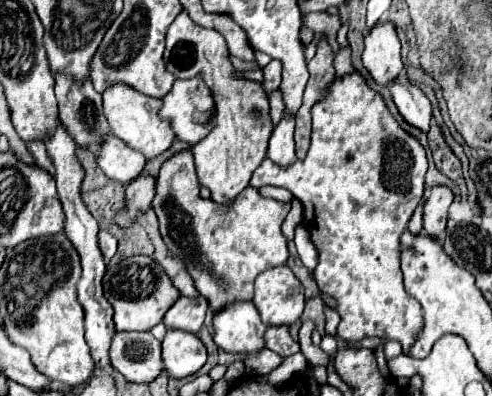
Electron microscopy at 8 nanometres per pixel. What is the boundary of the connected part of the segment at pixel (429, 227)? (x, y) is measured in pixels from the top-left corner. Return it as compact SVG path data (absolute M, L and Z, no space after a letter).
M432 186L430 198L426 200L424 206L424 232L430 236L440 238L446 230L446 220L448 220L448 208L454 200L454 192L448 186Z

